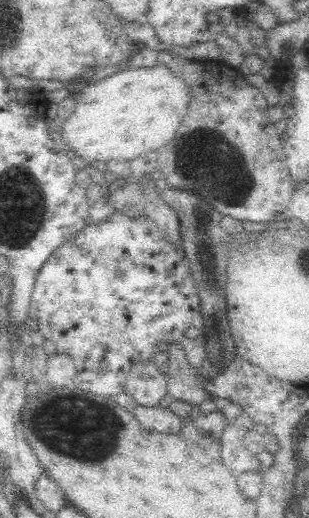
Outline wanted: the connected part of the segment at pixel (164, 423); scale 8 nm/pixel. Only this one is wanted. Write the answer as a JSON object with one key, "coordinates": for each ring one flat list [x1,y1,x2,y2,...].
{"coordinates":[[125,391,115,395,116,404,133,414,142,427,162,434,178,434,182,426,182,419,172,413,169,408,157,406,140,406]]}

